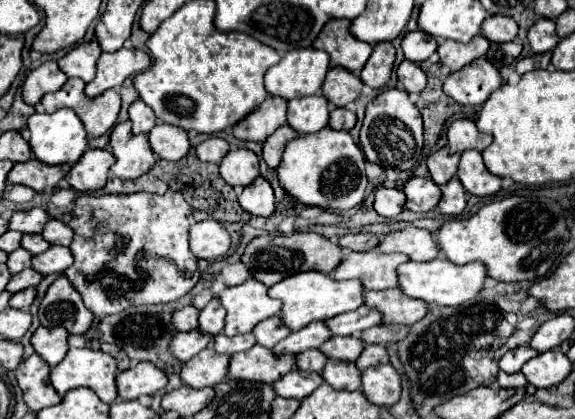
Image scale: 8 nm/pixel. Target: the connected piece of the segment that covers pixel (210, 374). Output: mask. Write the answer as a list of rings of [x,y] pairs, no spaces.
[[[210,343],[204,351],[200,351],[196,357],[192,357],[188,363],[182,365],[180,377],[186,385],[194,389],[212,387],[228,377],[228,365],[230,357],[216,353],[214,345]]]

